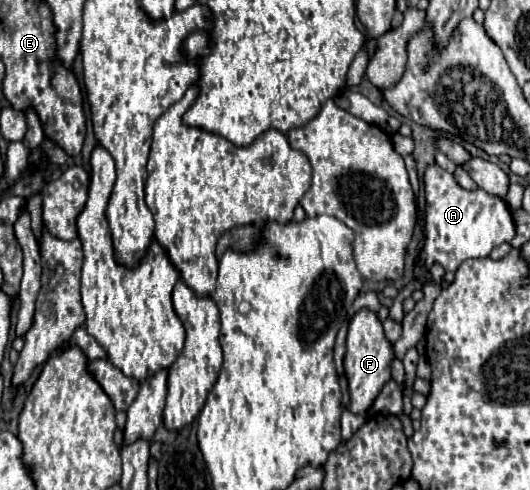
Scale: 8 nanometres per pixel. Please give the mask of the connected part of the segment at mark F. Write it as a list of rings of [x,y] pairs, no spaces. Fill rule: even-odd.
[[[362,308],[354,314],[350,326],[348,326],[348,354],[344,358],[344,368],[346,368],[346,378],[348,378],[348,388],[350,388],[350,406],[354,414],[366,412],[382,386],[392,378],[390,376],[390,362],[394,360],[394,348],[390,340],[384,334],[382,322],[376,312]]]

